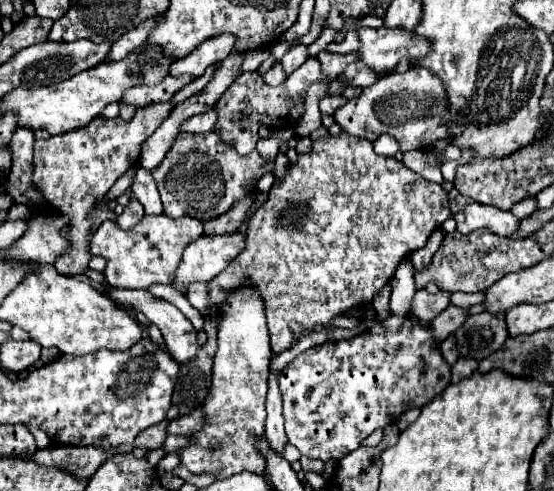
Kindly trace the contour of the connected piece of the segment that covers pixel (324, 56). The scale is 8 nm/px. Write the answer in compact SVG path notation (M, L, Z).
M322 50L316 58L320 60L322 72L328 74L328 78L336 78L338 74L342 74L342 70L346 70L346 66L350 62L358 60L358 58L354 58L352 52L348 52L348 54L334 54L334 52L328 52L328 50Z

